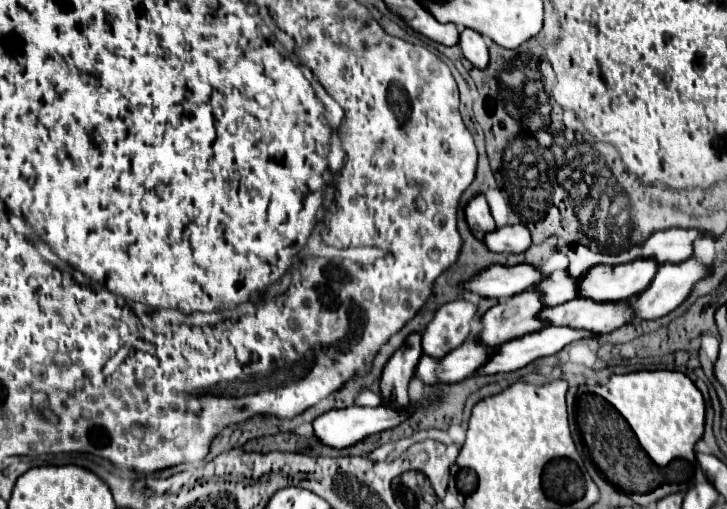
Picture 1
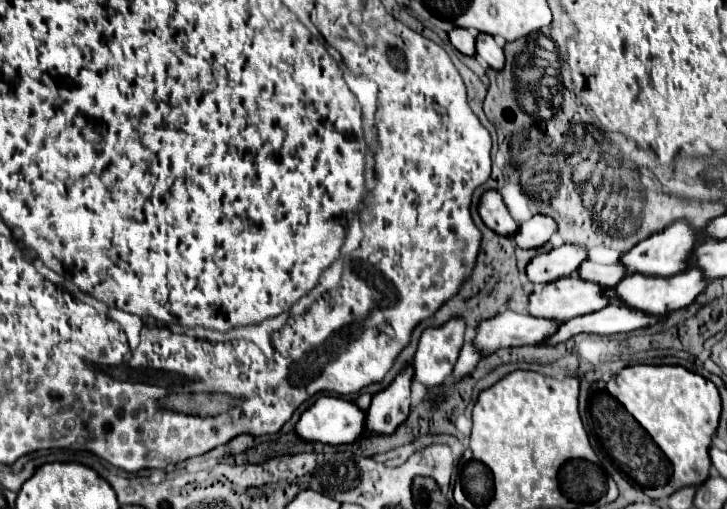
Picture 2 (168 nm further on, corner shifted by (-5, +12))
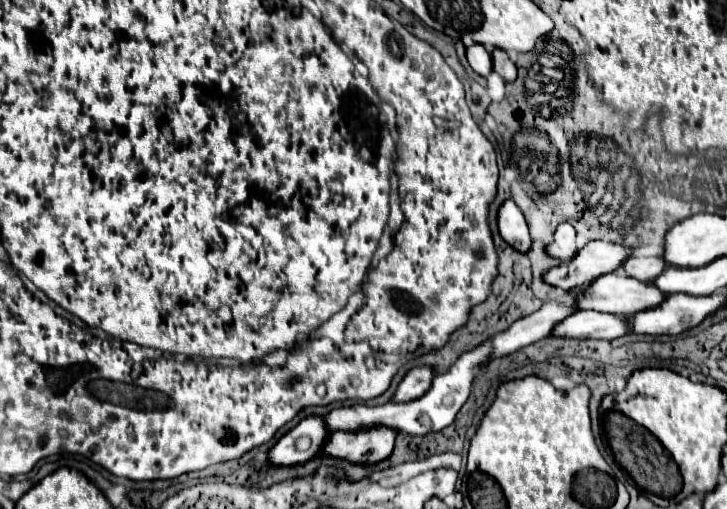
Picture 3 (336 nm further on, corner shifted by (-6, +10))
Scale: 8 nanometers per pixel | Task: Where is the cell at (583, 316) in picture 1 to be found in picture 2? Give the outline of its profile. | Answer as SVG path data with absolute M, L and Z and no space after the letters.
M689 268L687 272L681 272L677 276L645 276L645 274L629 274L625 280L621 280L621 284L617 284L617 292L621 292L621 300L625 304L633 304L633 308L641 308L643 312L653 312L653 316L663 316L669 314L673 310L685 308L689 306L705 288L707 288L707 280L701 272L701 268Z

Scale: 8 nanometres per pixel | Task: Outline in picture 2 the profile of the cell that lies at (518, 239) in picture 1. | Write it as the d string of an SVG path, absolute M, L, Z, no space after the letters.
M533 216L527 222L521 222L521 228L517 232L517 236L513 236L513 240L521 246L521 248L541 248L549 242L549 238L557 232L557 222L549 216Z

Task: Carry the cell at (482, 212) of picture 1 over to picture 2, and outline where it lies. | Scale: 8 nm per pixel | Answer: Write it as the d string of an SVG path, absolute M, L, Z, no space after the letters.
M487 190L479 202L479 214L483 222L501 236L513 236L519 232L519 224L511 218L507 206L503 204L503 198L497 190Z

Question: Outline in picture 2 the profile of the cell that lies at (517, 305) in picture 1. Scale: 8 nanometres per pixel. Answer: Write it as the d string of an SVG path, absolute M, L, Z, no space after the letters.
M579 274L565 276L561 280L555 280L553 284L547 284L541 292L533 292L529 296L529 312L531 312L531 316L537 316L537 318L551 318L551 320L565 322L575 316L591 314L591 312L597 312L597 310L609 306L613 300L609 296L605 296L605 290L607 290L607 286L601 286L591 280L583 280L583 278L579 278Z

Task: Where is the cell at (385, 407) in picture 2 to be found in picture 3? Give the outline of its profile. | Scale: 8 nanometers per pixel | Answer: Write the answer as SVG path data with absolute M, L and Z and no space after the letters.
M372 426L370 430L356 430L356 432L334 432L326 446L322 448L322 454L344 458L350 462L362 462L362 464L374 464L390 456L394 442L396 442L394 430L386 426Z

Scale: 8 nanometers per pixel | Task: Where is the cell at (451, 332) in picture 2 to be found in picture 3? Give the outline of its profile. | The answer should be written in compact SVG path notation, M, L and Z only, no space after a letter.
M430 366L412 368L400 382L400 386L394 394L394 402L408 402L408 400L414 400L414 398L426 394L426 390L432 386L434 376L436 374L434 374L434 370L430 370Z

